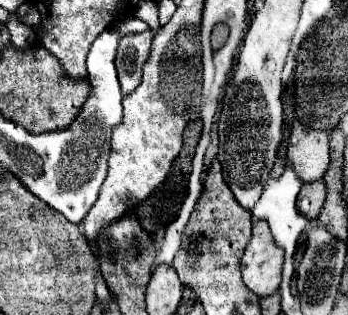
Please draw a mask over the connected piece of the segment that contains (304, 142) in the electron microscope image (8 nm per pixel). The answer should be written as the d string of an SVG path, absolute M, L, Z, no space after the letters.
M294 125L288 145L288 159L306 183L324 177L330 163L330 133L308 129L304 125Z

